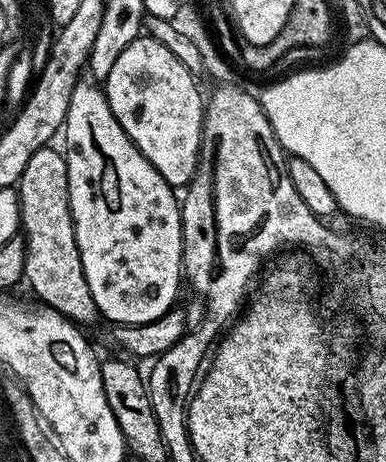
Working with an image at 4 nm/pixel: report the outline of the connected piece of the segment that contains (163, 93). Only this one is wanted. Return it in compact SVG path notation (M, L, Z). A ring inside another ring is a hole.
M140 37L131 41L116 58L111 73L108 73L103 82L105 100L111 105L111 113L115 113L119 125L123 125L127 137L131 137L143 157L147 157L147 161L155 165L159 177L163 177L163 181L167 181L174 189L188 188L201 157L201 130L206 104L203 102L203 95L201 99L197 83L198 80L188 71L187 66L166 45L152 37Z

